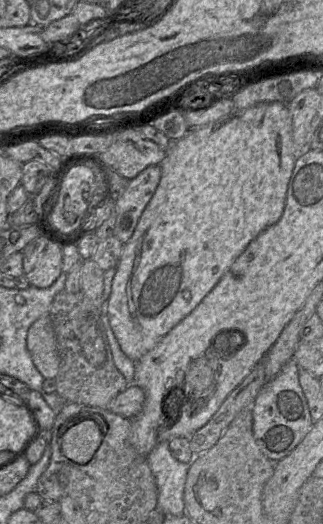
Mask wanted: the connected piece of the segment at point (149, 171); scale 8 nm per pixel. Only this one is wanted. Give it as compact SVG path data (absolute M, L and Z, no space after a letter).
M150 165L128 181L122 195L114 202L114 235L125 244L132 236L139 218L160 182L160 165Z

